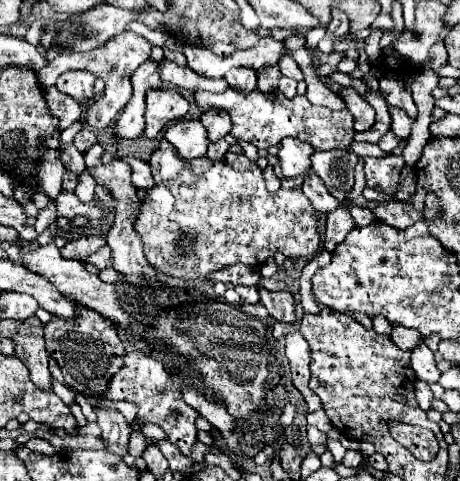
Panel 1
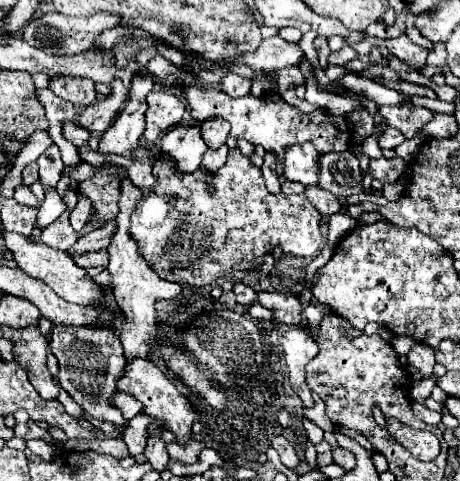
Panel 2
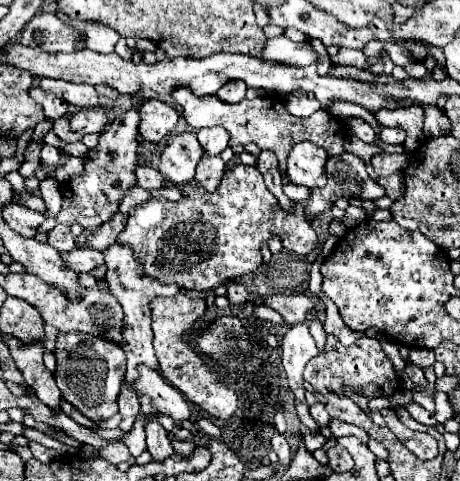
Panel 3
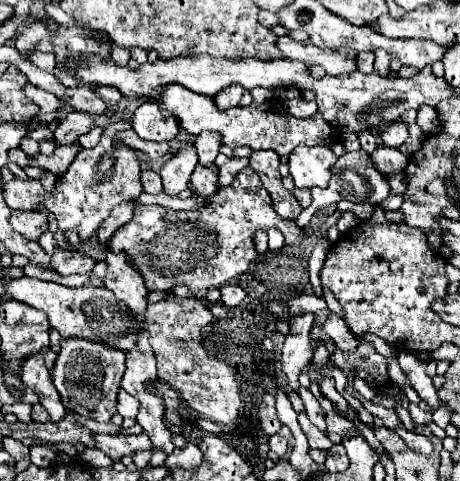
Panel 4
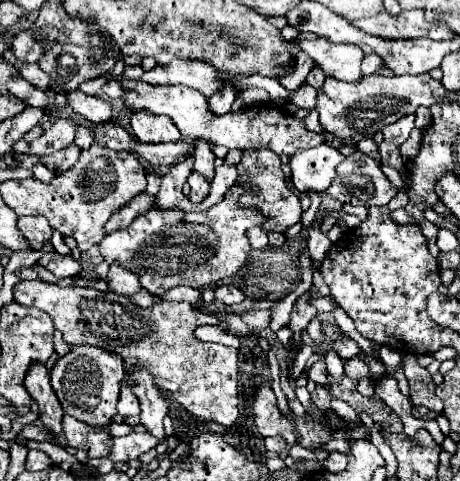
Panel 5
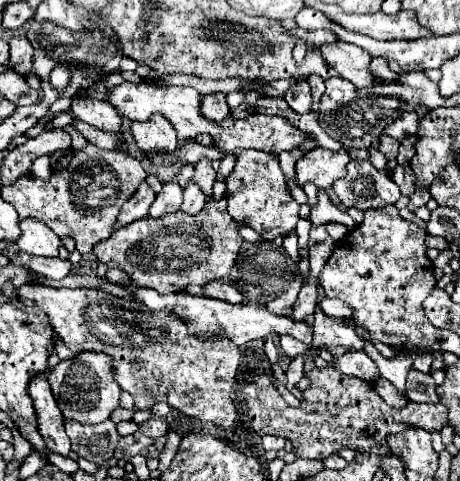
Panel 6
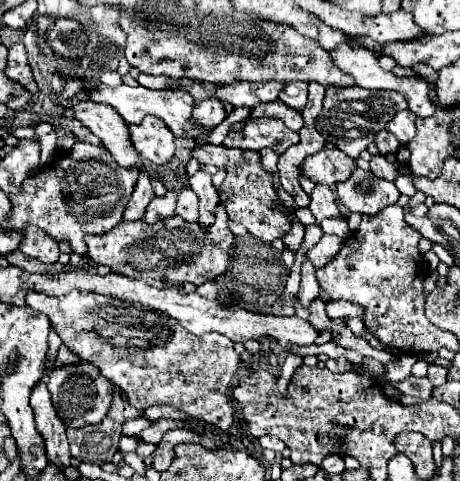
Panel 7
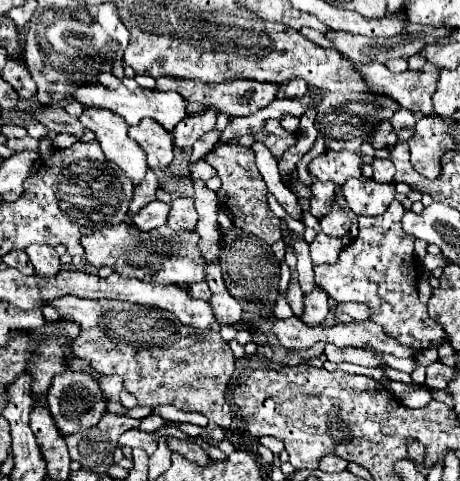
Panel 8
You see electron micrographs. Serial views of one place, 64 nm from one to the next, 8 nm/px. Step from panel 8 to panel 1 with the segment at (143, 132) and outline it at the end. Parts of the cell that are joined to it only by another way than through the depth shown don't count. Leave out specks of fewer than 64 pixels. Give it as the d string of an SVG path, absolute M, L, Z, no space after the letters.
M150 88L146 94L146 130L148 138L156 138L172 120L188 112L188 100L176 90Z

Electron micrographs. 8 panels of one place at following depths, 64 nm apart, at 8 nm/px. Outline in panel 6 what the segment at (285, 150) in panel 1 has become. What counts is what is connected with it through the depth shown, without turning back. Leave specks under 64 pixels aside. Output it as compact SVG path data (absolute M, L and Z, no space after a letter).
M314 148L306 152L298 162L296 162L296 184L304 186L308 182L316 184L318 188L326 190L336 182L338 178L344 178L344 168L350 162L350 156L346 150L326 150L326 148Z

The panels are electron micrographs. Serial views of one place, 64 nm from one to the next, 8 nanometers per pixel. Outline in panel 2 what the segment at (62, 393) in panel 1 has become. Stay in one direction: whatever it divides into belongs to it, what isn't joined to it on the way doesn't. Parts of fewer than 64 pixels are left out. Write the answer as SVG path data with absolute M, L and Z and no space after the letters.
M60 388L60 394L58 394L58 400L64 404L64 408L68 410L68 414L72 414L74 418L80 418L82 416L82 408L78 406L78 402L64 390L64 388Z

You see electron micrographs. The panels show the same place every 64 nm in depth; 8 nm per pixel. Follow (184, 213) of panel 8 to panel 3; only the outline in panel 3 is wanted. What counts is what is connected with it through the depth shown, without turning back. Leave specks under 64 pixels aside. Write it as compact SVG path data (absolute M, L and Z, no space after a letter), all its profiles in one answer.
M204 156L196 168L196 180L208 190L214 192L222 180L224 174L224 166L226 162L222 160L222 156Z

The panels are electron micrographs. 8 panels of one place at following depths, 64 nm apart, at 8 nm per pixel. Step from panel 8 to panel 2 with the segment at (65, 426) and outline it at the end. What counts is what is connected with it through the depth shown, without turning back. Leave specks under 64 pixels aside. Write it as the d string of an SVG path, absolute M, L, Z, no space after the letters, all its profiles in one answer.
M54 326L50 332L50 350L60 364L58 382L62 388L96 420L112 422L116 430L126 426L126 420L118 408L110 404L110 398L116 394L116 380L126 368L124 348L112 332L112 328L100 326Z

